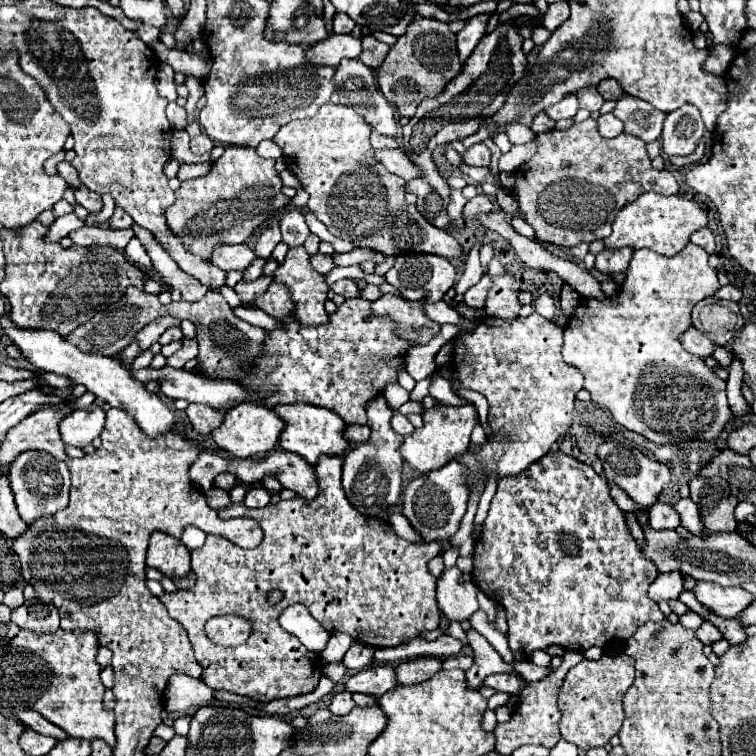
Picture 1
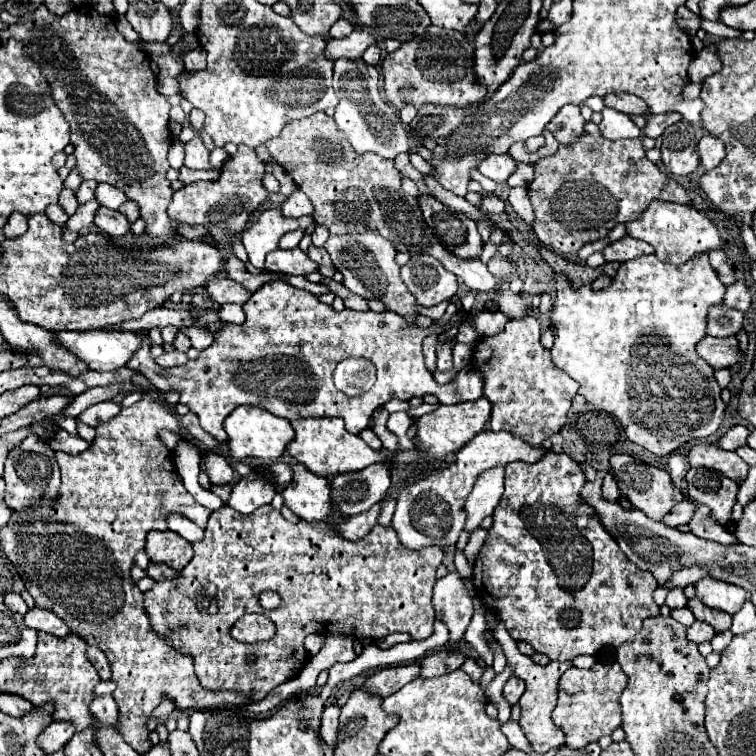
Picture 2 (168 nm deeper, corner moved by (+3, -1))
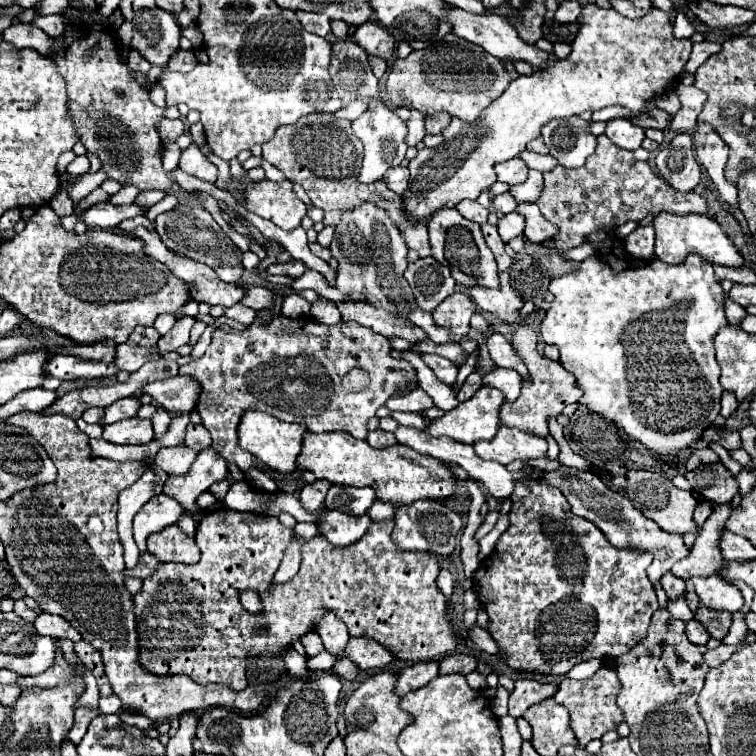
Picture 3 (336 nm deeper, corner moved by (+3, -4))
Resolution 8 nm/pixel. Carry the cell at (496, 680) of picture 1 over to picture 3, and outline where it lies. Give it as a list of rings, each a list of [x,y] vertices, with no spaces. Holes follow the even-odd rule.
[[[532,678],[516,680],[516,686],[514,686],[514,690],[510,694],[510,700],[508,700],[508,714],[514,716],[514,718],[518,718],[534,702],[542,702],[544,698],[554,696],[556,690],[558,690],[556,684],[542,684],[542,682],[532,680]]]

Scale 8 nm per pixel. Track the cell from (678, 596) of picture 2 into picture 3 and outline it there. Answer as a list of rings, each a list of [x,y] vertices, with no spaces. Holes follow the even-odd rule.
[[[670,572],[660,582],[662,582],[662,588],[664,588],[664,592],[666,592],[666,596],[670,600],[676,600],[676,598],[680,598],[686,592],[686,582],[676,578],[676,576],[672,576]]]

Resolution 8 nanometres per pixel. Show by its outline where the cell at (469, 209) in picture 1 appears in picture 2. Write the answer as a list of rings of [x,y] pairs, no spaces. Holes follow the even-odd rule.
[[[492,193],[492,195],[484,195],[484,199],[482,199],[482,207],[480,207],[480,211],[482,213],[504,213],[504,201],[496,195],[496,193]]]

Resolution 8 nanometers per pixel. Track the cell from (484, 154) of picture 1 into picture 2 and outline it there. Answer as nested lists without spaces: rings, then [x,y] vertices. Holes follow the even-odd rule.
[[[488,155],[480,165],[478,171],[498,183],[508,181],[508,177],[516,171],[516,161],[510,155]]]

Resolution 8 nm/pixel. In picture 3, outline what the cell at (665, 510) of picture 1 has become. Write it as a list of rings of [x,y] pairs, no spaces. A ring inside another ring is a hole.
[[[700,502],[696,508],[694,508],[694,514],[692,514],[692,518],[694,518],[694,522],[698,524],[698,526],[702,526],[704,522],[706,522],[706,518],[712,514],[712,502]]]

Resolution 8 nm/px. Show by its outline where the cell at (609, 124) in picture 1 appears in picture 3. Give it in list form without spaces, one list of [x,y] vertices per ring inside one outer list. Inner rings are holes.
[[[616,118],[616,120],[610,120],[610,122],[606,124],[606,136],[608,136],[616,146],[620,146],[620,148],[636,150],[636,148],[640,148],[640,144],[642,144],[642,140],[644,140],[644,128],[630,124],[630,120]]]

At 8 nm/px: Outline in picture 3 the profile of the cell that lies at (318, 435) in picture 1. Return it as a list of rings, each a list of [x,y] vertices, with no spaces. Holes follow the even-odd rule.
[[[342,430],[312,434],[306,432],[302,440],[302,450],[298,454],[298,466],[310,470],[320,480],[330,480],[334,484],[344,486],[374,486],[376,498],[394,502],[394,504],[410,504],[420,498],[450,498],[454,496],[454,474],[444,466],[444,462],[418,454],[416,450],[394,444],[390,448],[376,450],[366,440],[356,440]]]

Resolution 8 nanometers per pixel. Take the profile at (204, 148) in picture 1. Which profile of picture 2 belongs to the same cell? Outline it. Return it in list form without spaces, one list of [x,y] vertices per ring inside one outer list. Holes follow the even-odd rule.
[[[194,137],[192,141],[186,143],[184,165],[190,169],[212,169],[210,161],[208,161],[208,149],[204,147],[200,137]]]

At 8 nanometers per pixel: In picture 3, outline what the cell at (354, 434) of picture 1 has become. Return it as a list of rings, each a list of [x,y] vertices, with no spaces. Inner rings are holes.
[[[374,430],[368,434],[366,442],[372,446],[372,448],[388,448],[388,446],[394,446],[396,444],[396,436],[392,432],[384,432],[384,430]]]

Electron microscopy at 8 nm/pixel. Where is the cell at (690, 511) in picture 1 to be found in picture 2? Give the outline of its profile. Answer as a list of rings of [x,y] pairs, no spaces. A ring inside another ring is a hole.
[[[696,505],[696,513],[694,513],[694,517],[692,517],[692,521],[690,521],[688,525],[690,525],[690,531],[692,531],[696,537],[710,539],[710,541],[716,541],[716,543],[720,543],[720,545],[738,543],[738,539],[736,539],[726,527],[722,527],[720,523],[716,523],[716,521],[710,517],[708,507],[704,507],[704,505]]]

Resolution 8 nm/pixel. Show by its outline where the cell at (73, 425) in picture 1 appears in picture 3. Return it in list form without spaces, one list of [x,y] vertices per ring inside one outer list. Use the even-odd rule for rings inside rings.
[[[120,398],[114,404],[104,408],[102,424],[112,424],[112,422],[118,422],[118,420],[124,420],[124,418],[132,418],[132,416],[136,416],[140,406],[142,404],[138,402],[138,398]]]

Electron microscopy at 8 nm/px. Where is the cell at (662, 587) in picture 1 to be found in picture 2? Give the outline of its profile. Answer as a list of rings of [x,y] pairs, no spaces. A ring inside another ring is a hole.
[[[682,567],[680,571],[676,571],[670,579],[668,579],[668,583],[666,583],[666,587],[668,589],[674,589],[674,587],[688,587],[688,585],[694,585],[694,583],[698,583],[702,577],[706,577],[708,573],[704,571],[704,567]]]

